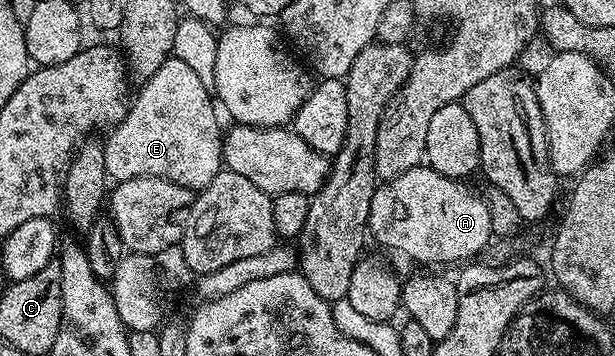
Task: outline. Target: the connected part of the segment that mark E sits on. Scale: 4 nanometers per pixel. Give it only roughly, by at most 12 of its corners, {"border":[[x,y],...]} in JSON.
{"border":[[176,58],[104,137],[106,177],[206,188],[223,170],[211,89]]}

